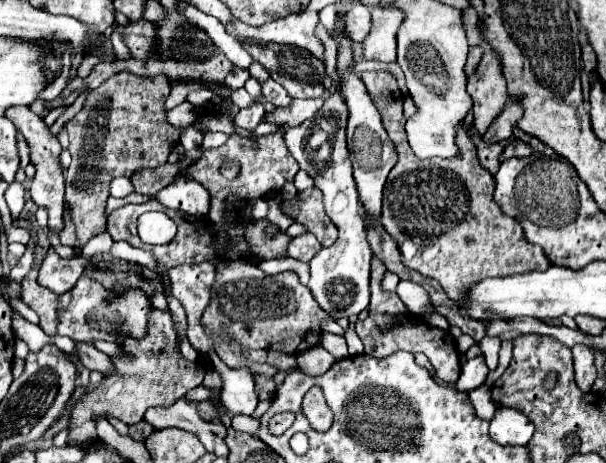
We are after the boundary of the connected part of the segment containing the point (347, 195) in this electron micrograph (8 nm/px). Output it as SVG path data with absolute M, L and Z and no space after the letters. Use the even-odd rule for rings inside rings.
M334 94L332 98L328 98L320 110L320 116L332 116L338 124L338 132L334 134L334 140L332 140L332 154L324 162L318 162L318 160L312 162L310 152L306 152L308 150L306 122L296 128L286 128L284 132L286 132L286 144L292 156L298 160L300 168L306 170L316 180L316 188L320 188L324 194L326 214L338 228L338 240L332 246L322 248L310 260L310 282L308 282L308 288L314 294L314 300L320 304L320 308L328 312L328 316L338 320L338 318L358 316L364 308L368 308L372 250L366 240L364 220L360 216L360 206L358 206L358 192L352 178L352 164L346 148L346 106L342 104L342 96Z

